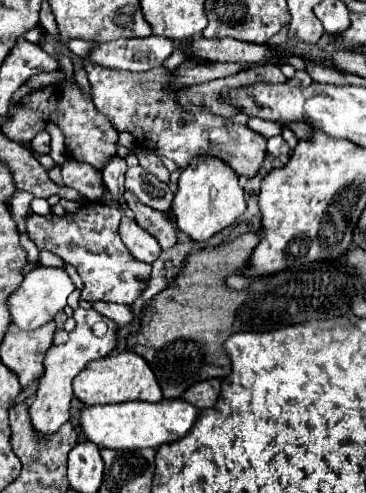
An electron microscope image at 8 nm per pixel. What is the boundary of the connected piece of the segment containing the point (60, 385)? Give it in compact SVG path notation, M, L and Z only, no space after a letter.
M78 307L74 311L74 321L76 321L76 327L70 333L70 339L64 345L52 345L46 351L46 357L44 357L46 373L44 373L44 377L38 385L38 391L34 395L34 401L30 405L32 427L40 435L56 433L70 419L70 403L72 403L72 397L74 397L72 379L86 367L86 363L110 355L118 345L120 325L116 325L112 319L100 315L98 311Z

